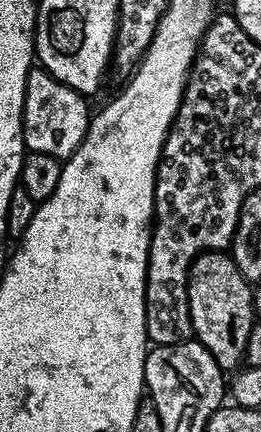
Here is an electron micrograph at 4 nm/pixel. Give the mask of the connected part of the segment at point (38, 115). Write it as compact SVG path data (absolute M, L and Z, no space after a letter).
M42 67L32 68L25 83L25 107L23 108L23 143L32 153L44 153L60 159L71 157L83 136L87 134L89 112L84 94L63 85Z

